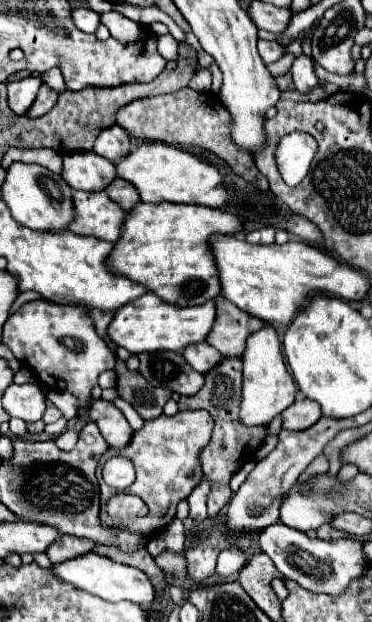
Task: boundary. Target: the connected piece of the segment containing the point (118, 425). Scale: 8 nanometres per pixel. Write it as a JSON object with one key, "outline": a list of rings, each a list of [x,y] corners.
{"outline":[[[106,400],[90,402],[88,418],[92,422],[96,422],[96,426],[100,428],[100,434],[104,436],[104,440],[108,442],[110,448],[122,450],[130,444],[134,430],[126,422],[124,414],[112,402],[106,402]]]}

